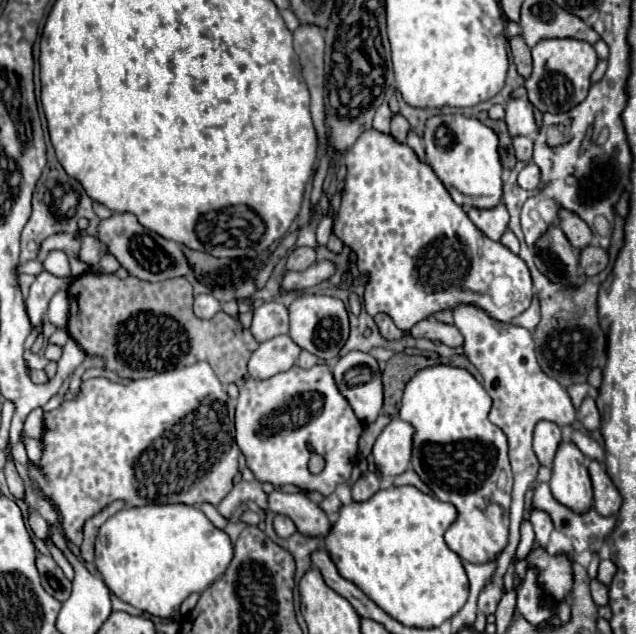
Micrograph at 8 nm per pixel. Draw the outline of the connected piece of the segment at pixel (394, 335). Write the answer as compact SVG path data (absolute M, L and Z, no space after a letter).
M378 313L374 318L376 326L378 326L380 334L388 341L396 341L401 338L402 330L400 330L393 320L385 313Z

